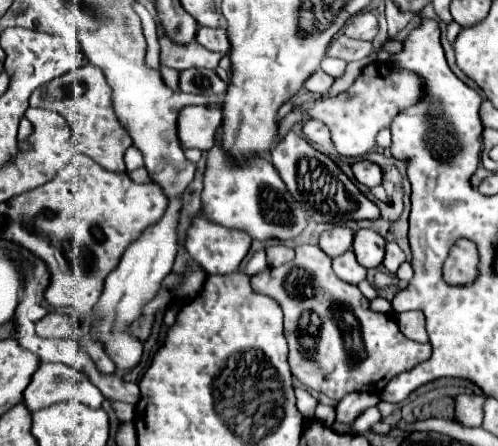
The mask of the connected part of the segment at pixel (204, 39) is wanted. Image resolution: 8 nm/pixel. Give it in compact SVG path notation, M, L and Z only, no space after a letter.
M222 22L218 28L200 28L196 40L212 50L212 52L222 52L228 54L230 52L230 40L228 40L228 32L226 32L226 22Z

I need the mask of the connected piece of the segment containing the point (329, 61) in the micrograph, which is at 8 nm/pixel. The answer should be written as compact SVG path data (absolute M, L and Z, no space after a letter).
M324 58L320 68L326 70L326 74L332 74L332 78L340 78L346 70L346 62L340 58Z

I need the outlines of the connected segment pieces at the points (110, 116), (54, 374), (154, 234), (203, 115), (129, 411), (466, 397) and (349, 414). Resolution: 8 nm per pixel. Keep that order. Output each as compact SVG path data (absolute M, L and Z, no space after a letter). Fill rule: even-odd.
M84 64L84 66L78 66L78 68L76 68L76 70L72 70L72 72L68 72L68 74L62 74L62 76L66 76L66 78L64 78L64 80L62 80L62 78L60 78L60 80L50 80L50 82L48 82L48 84L44 84L44 86L42 86L42 88L44 88L44 90L42 90L42 92L34 92L34 94L32 94L32 96L30 96L30 106L32 106L32 108L46 108L46 110L54 110L54 112L58 112L58 114L62 114L62 116L64 116L64 120L66 120L66 122L68 122L68 126L70 126L70 128L72 128L72 148L74 148L74 150L76 150L76 152L82 152L82 154L86 154L86 156L90 156L90 158L92 158L92 160L96 160L96 162L98 162L98 164L100 164L100 166L102 166L102 168L106 168L106 170L110 170L110 172L126 172L126 168L124 168L124 152L126 152L126 148L128 148L128 146L132 146L132 142L130 142L130 136L128 136L128 132L126 132L126 130L124 130L124 128L122 128L122 126L120 126L120 122L118 122L118 118L116 118L116 114L114 114L114 108L112 108L112 100L110 100L110 96L112 96L112 94L110 94L110 86L108 86L108 84L106 84L106 78L104 78L104 74L102 74L102 70L100 70L100 68L98 68L98 66L94 66L94 64ZM76 78L78 78L78 80L88 80L88 86L78 86L78 84L80 84L80 82L78 82L78 80L76 80Z
M40 364L24 390L24 406L30 412L36 412L66 400L80 400L90 408L100 408L104 396L78 370L66 364Z
M170 200L164 216L154 224L142 230L142 236L138 236L124 252L118 268L106 278L104 294L100 296L94 314L96 322L92 324L94 334L106 344L106 352L114 360L116 368L126 370L134 368L142 358L142 344L130 336L128 326L140 316L142 306L154 298L154 294L160 288L162 278L172 270L176 252L178 252L178 224L180 224L180 200Z
M202 104L186 106L178 116L178 136L184 148L198 148L208 152L216 144L222 126L222 106Z
M110 400L110 403L120 422L132 422L132 420L134 420L134 406L130 406L124 402L114 402L112 400Z
M460 394L454 398L454 422L462 426L482 424L482 394Z
M352 392L344 396L336 406L336 422L350 424L354 422L362 412L366 412L370 406L376 406L380 402L378 396L368 392Z

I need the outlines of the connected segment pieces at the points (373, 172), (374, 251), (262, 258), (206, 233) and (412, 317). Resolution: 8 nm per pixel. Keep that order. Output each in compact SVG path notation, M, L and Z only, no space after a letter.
M358 160L352 164L352 172L354 172L354 178L364 184L366 188L374 188L382 182L382 170L378 164L374 162L368 162L368 160Z
M358 230L354 236L354 254L364 268L378 268L384 260L386 240L374 230Z
M260 250L260 252L256 252L256 254L250 258L250 262L246 264L246 276L254 276L254 274L262 272L266 266L268 266L268 264L266 264L266 254L264 254L264 250Z
M202 210L194 216L194 220L192 220L192 224L190 224L188 232L186 232L186 242L184 242L188 254L204 270L210 270L208 274L230 274L230 272L234 272L240 266L240 262L244 260L244 256L248 254L250 244L252 244L252 238L246 232L214 224L212 220L208 220L204 216Z
M402 312L394 316L402 334L414 342L428 342L428 334L426 334L426 320L422 312Z

